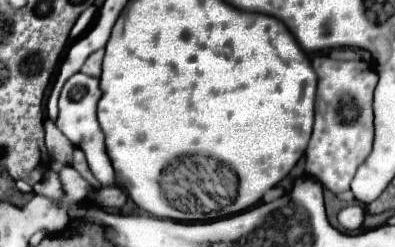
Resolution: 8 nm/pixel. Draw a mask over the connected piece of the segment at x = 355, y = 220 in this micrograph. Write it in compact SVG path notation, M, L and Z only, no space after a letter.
M348 205L338 213L338 223L348 229L348 231L356 231L362 227L364 223L364 207L362 205Z

